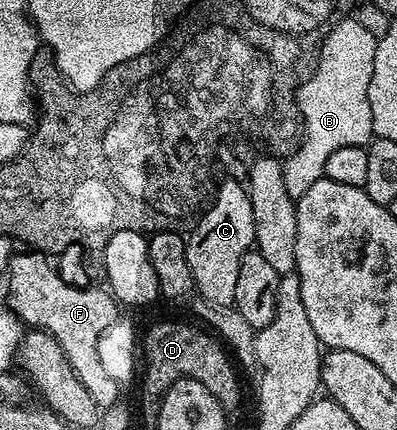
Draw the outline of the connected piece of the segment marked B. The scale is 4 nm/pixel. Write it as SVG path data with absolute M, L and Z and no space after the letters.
M355 17L338 20L323 39L315 72L296 92L296 103L299 106L302 123L301 142L293 154L282 160L285 189L289 189L291 199L297 201L309 190L309 185L313 185L313 181L324 178L325 161L333 154L333 149L341 149L345 145L361 147L370 144L374 131L367 87L371 83L377 43L376 36L374 34L371 36L366 27L355 20Z

